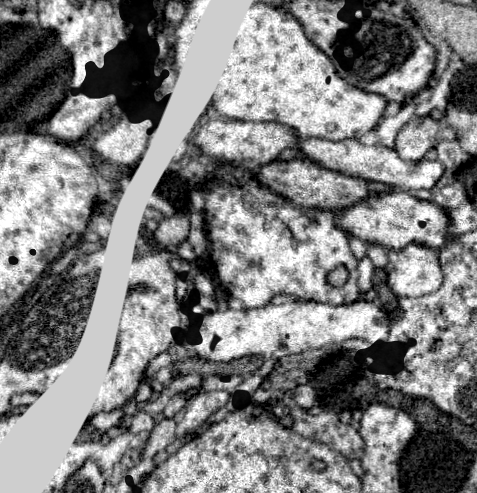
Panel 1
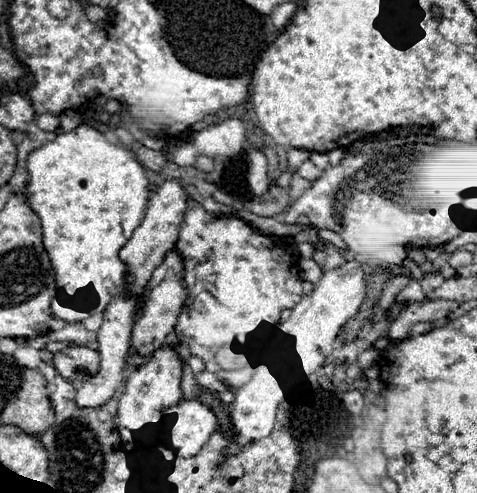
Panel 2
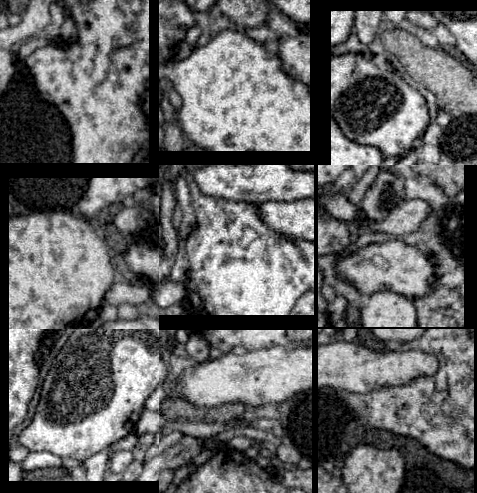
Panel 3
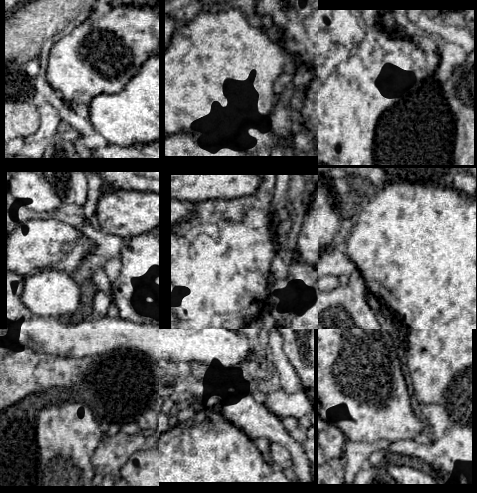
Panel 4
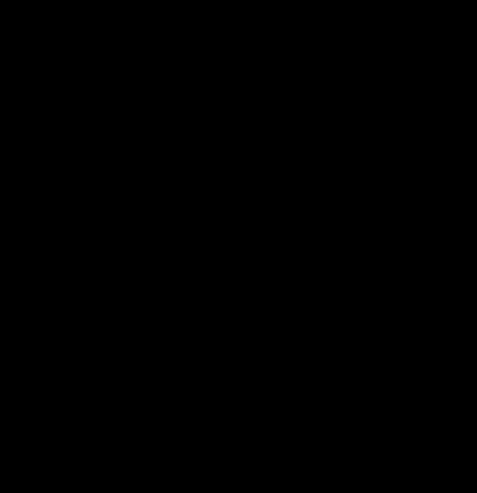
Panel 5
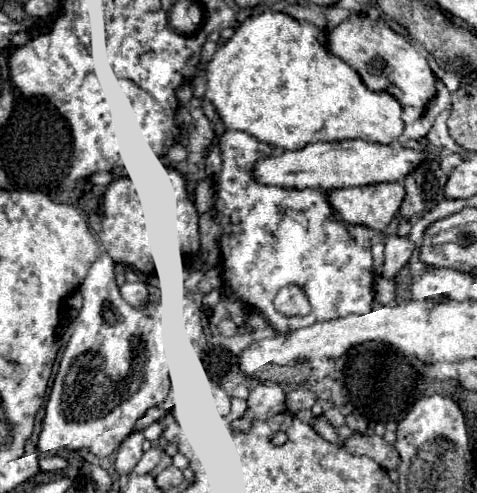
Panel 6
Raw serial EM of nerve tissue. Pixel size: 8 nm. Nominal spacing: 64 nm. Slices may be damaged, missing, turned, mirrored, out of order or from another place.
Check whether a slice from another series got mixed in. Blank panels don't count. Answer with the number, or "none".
none

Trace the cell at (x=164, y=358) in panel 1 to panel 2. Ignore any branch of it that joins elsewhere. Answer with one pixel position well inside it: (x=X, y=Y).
(x=391, y=255)

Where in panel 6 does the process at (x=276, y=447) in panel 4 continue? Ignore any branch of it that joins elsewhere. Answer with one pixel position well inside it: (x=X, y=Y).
(x=170, y=477)

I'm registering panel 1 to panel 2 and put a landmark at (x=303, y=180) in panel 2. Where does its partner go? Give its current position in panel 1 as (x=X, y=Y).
(x=142, y=245)

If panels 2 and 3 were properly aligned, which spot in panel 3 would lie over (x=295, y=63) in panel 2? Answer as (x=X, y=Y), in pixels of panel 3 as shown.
(x=36, y=245)

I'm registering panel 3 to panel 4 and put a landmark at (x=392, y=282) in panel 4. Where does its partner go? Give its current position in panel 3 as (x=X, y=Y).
(x=66, y=310)

